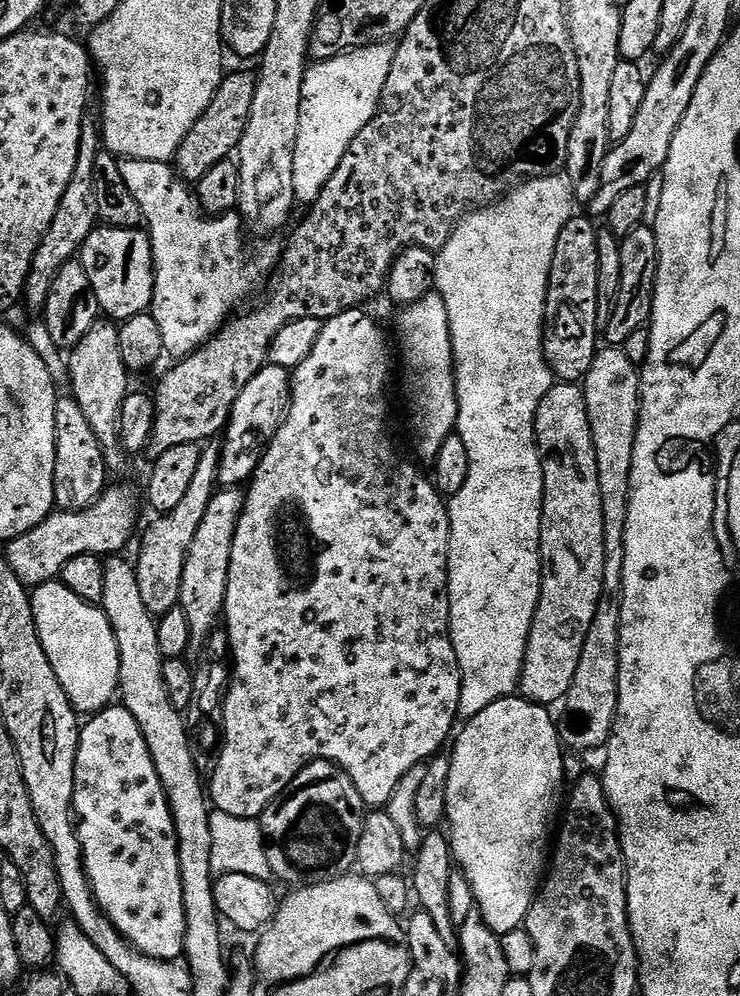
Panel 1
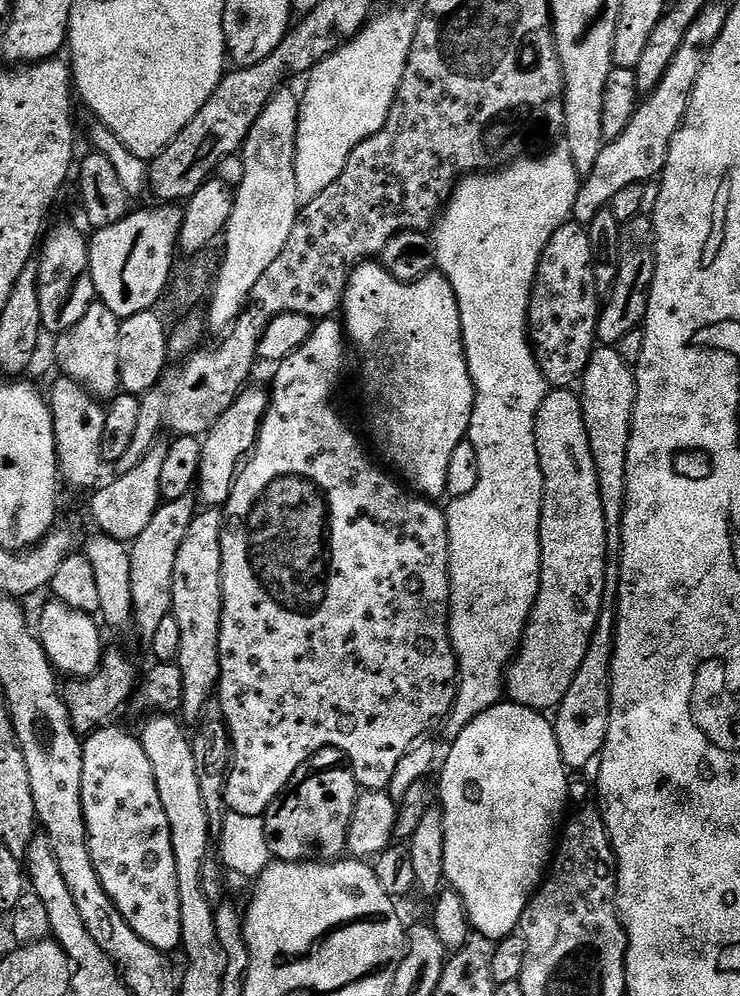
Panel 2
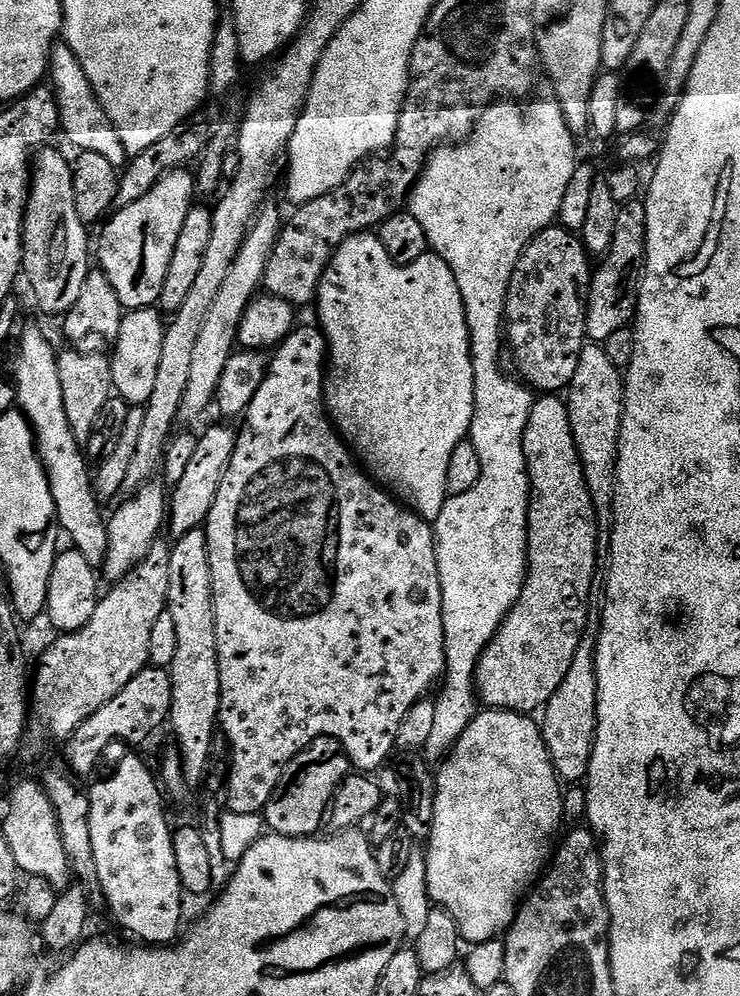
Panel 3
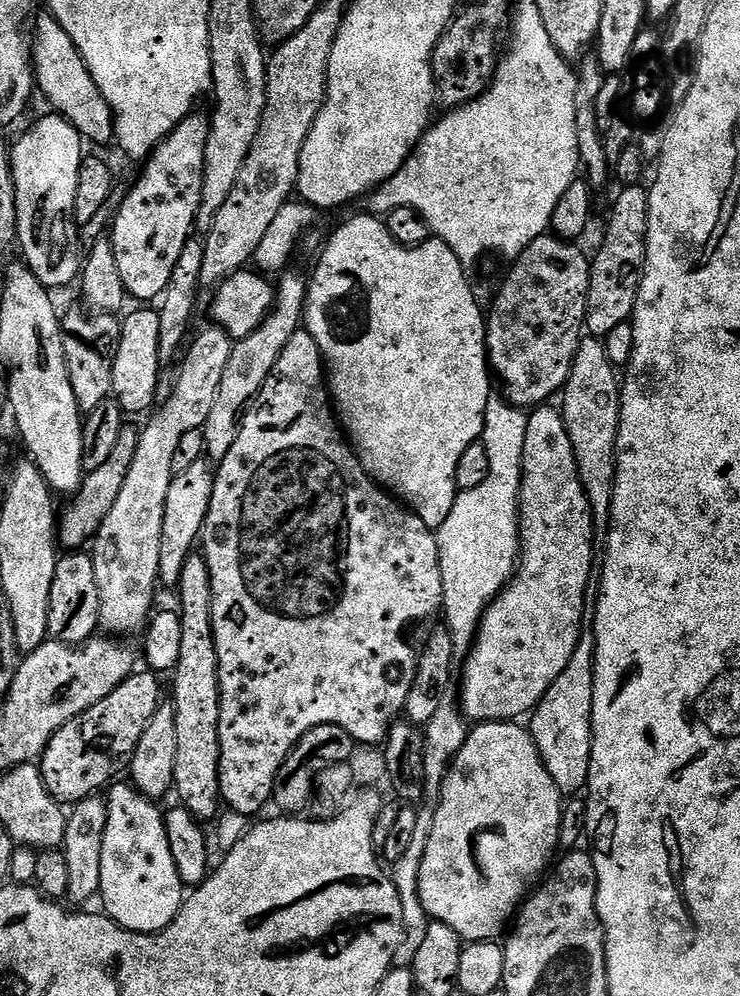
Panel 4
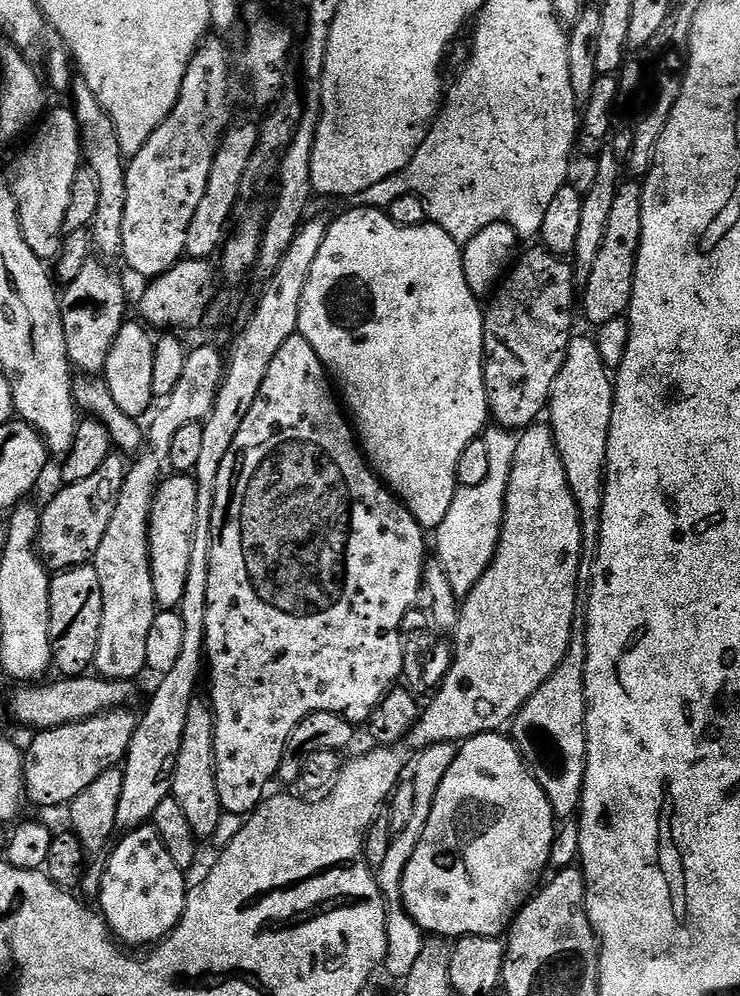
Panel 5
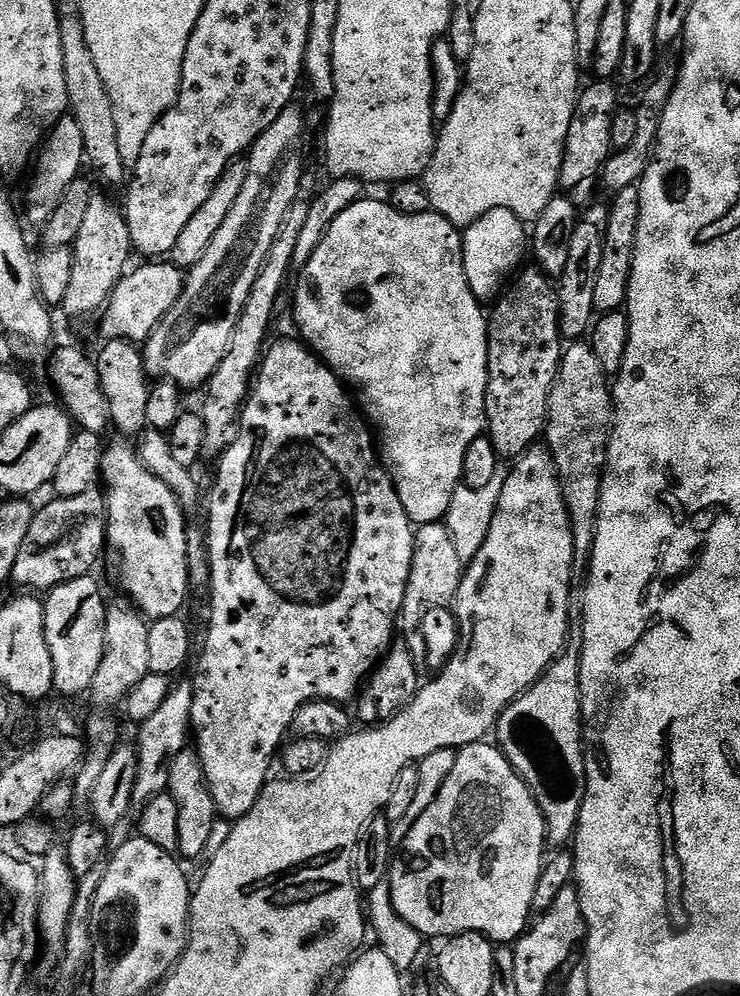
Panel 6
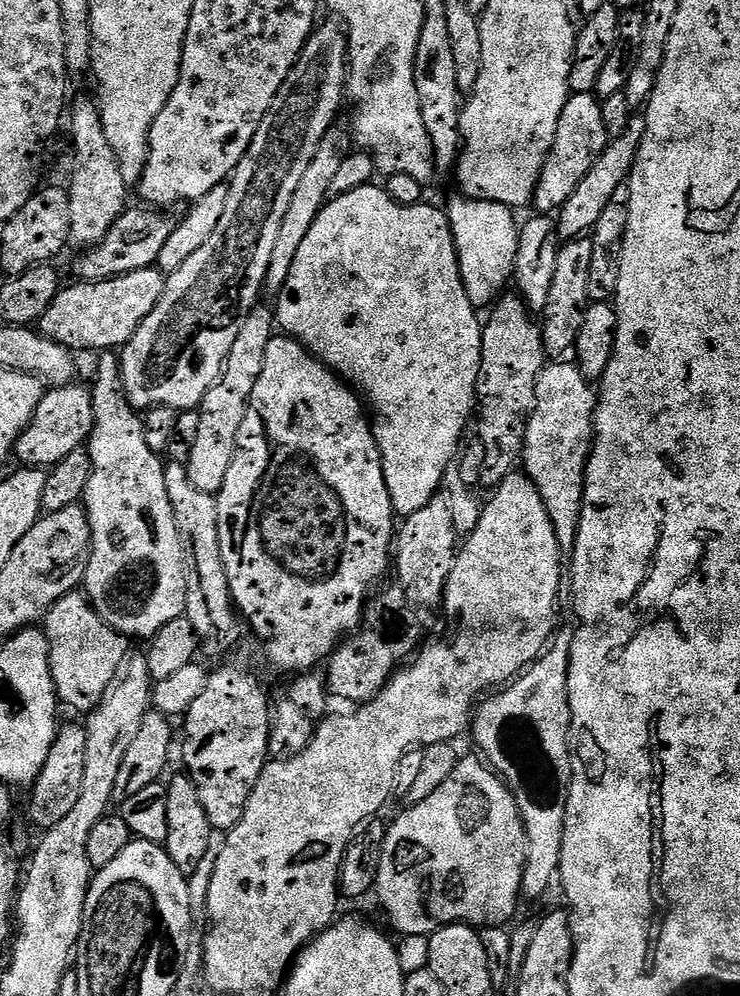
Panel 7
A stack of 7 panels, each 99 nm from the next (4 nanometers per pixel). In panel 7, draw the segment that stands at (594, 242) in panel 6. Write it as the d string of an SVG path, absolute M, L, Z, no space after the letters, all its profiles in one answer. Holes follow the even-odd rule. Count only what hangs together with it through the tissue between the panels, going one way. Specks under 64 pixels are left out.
M587 235L561 243L558 266L554 266L554 283L550 285L550 298L542 313L544 350L549 357L560 358L563 352L571 353L582 330L584 315L590 303L590 258L594 258L594 242Z

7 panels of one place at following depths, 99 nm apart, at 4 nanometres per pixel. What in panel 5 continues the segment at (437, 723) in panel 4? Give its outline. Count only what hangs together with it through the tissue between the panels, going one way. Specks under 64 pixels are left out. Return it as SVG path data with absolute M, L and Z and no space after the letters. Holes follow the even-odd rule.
M430 744L419 753L416 760L416 769L410 772L410 779L414 786L414 813L409 825L400 833L393 835L389 853L382 862L382 866L376 870L380 889L388 901L387 918L387 956L384 959L383 969L396 977L397 980L408 976L411 967L418 959L426 939L418 925L408 916L404 910L404 901L401 898L401 882L404 880L406 866L413 857L414 849L422 838L422 832L426 828L426 818L430 818L430 810L434 806L434 798L438 794L438 786L442 786L442 778L446 778L446 770L450 770L458 751L456 744Z

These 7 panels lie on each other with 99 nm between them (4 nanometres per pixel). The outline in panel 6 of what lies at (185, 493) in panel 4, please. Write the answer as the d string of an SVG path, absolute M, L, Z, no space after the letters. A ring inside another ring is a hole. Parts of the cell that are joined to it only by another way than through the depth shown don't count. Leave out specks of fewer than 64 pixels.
M109 443L104 450L100 467L103 487L106 489L108 501L108 539L107 547L120 555L120 584L129 601L149 621L161 620L167 616L175 616L180 607L188 600L190 585L188 582L188 529L184 524L186 513L181 508L178 498L162 482L162 478L154 478L150 470L138 455L137 449L128 444Z

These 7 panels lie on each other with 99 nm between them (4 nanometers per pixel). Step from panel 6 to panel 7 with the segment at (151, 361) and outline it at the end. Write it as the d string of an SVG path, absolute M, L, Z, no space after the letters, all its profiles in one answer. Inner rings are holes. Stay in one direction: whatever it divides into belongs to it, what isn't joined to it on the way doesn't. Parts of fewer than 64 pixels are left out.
M321 23L313 31L312 36L306 42L306 46L298 58L298 62L290 70L290 74L278 94L276 107L260 123L259 130L254 134L254 142L248 147L246 154L238 162L235 173L231 177L230 187L228 189L228 201L226 202L226 214L222 214L222 222L218 222L218 230L214 230L214 234L206 241L206 246L202 246L202 250L194 253L184 265L178 266L178 270L167 273L164 281L164 293L158 302L158 306L146 317L142 322L142 326L138 326L138 330L130 338L130 342L119 349L120 377L122 378L122 386L124 387L124 396L131 402L133 409L147 410L157 408L158 406L166 406L167 408L177 410L199 409L202 398L206 398L210 386L214 386L217 380L219 380L220 375L224 373L224 363L228 360L230 346L234 346L234 338L238 338L238 330L242 330L242 322L246 322L246 318L250 318L250 314L261 303L260 288L262 292L266 284L270 258L274 254L274 242L278 242L278 230L282 230L282 222L286 218L286 210L290 210L290 202L294 202L294 192L298 190L298 184L302 182L302 174L306 174L306 166L310 166L310 162L314 158L314 154L318 150L322 138L327 132L333 131L335 124L332 123L335 122L336 115L340 112L340 103L344 100L344 87L347 86L348 80L350 81L348 33L343 23L335 23Z

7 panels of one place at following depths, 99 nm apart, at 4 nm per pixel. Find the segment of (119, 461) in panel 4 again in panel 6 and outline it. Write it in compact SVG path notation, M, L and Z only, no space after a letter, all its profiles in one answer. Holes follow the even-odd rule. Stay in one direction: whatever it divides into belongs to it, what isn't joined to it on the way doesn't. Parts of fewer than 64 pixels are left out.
M99 487L74 498L56 496L45 508L35 509L30 530L26 530L26 542L14 562L11 583L44 594L62 582L87 576L106 552L107 539L108 501Z

